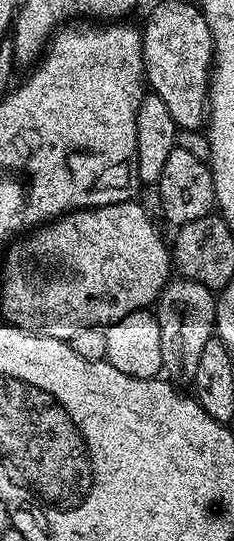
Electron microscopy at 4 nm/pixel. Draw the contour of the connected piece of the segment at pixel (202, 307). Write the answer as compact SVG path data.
M180 277L170 278L169 284L161 290L155 304L155 314L159 321L159 349L163 353L161 366L174 384L192 384L199 369L199 356L207 341L215 335L217 301L218 296L207 285L199 285L199 281Z

